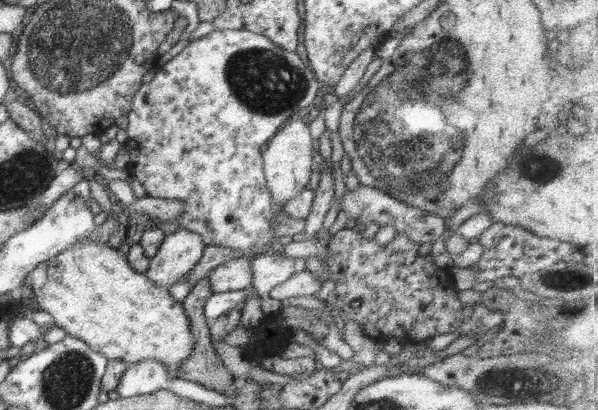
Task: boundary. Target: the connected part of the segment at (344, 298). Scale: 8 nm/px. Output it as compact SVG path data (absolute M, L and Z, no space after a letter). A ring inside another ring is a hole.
M343 228L332 234L327 242L328 254L322 261L331 273L321 282L322 288L316 292L316 299L326 303L327 311L344 311L348 319L360 325L372 339L393 337L396 340L414 339L421 342L429 341L436 335L456 333L460 337L474 335L479 340L484 333L504 323L498 309L488 309L479 301L462 303L459 291L444 285L444 281L442 285L434 285L436 279L432 279L432 285L428 285L428 277L420 277L420 273L424 269L432 269L432 256L420 255L422 243L414 243L403 234L397 234L388 244L379 245L376 238L364 237L361 231L354 228ZM407 267L410 273L416 275L406 277L404 269Z

